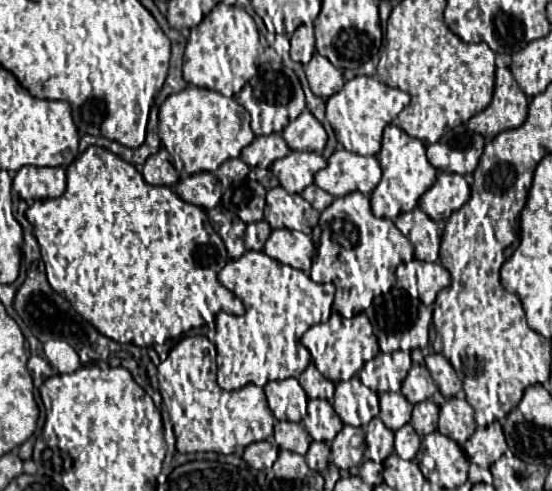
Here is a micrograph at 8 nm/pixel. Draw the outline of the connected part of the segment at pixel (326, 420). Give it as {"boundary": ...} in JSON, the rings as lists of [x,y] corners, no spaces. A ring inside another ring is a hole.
{"boundary":[[[309,399],[307,415],[302,423],[313,440],[321,440],[327,444],[343,428],[341,418],[335,414],[333,406],[325,399]]]}

